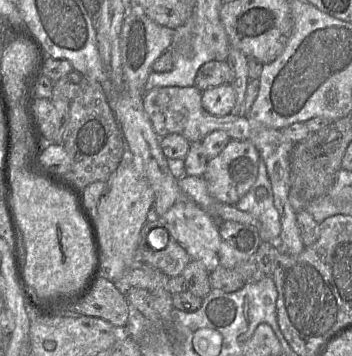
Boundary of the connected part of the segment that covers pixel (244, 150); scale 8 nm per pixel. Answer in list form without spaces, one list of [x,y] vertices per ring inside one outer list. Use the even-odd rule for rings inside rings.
[[[231,139],[216,157],[207,162],[203,178],[209,194],[216,201],[235,205],[254,184],[259,160],[258,150],[251,141]]]

